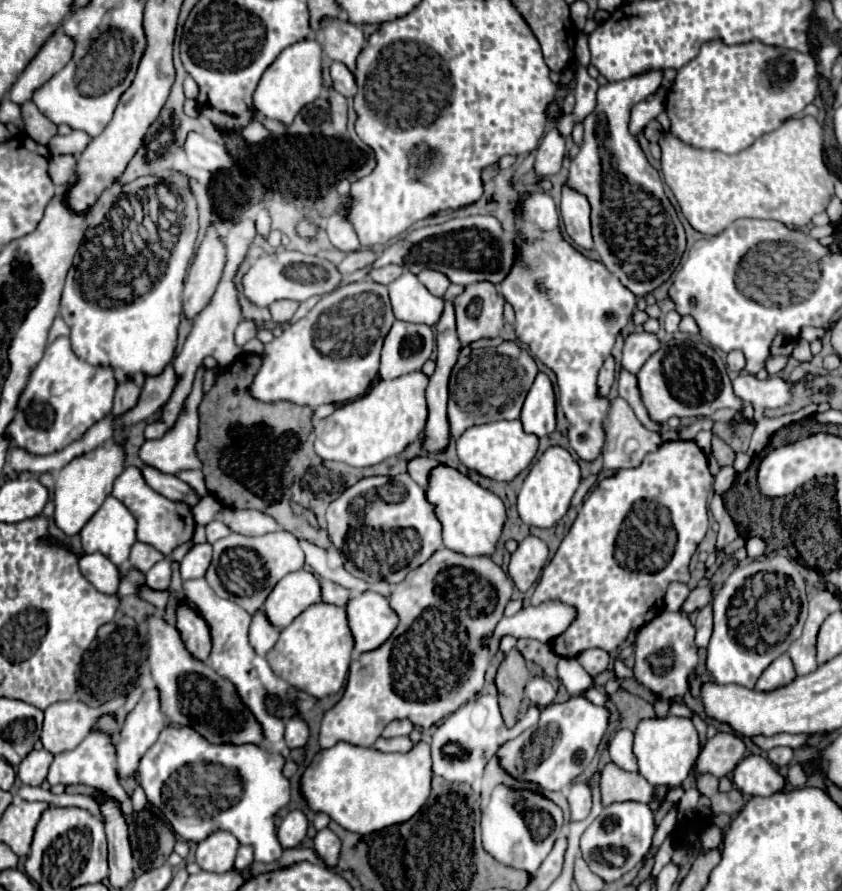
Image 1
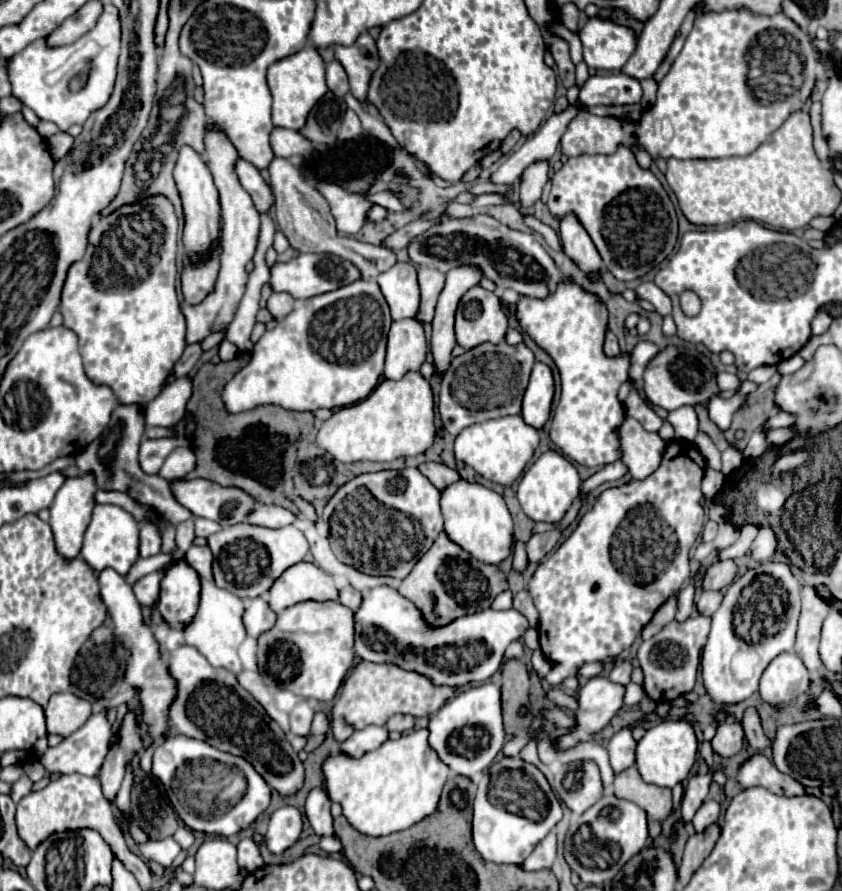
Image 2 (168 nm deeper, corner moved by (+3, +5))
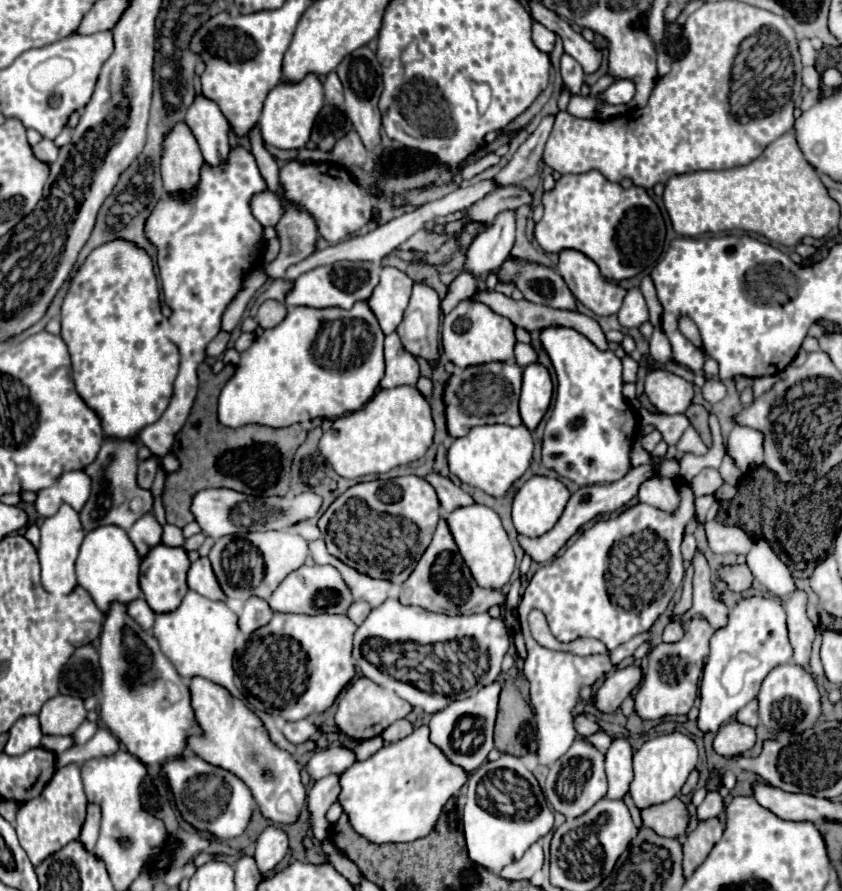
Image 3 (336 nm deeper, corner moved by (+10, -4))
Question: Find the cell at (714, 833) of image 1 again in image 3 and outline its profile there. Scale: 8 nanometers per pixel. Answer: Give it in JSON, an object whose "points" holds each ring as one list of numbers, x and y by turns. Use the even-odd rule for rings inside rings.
{"points":[[708,792,708,796,704,798,704,802,698,806,698,820,708,820,718,816,724,810,724,802,722,796,718,792]]}

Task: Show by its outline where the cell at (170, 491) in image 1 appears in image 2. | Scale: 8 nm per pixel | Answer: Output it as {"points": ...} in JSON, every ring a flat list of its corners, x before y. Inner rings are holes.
{"points":[[177,479,171,481,175,501,187,507,197,517,207,517,223,527,241,523,245,515,255,509,255,501,235,487,221,487,205,479]]}

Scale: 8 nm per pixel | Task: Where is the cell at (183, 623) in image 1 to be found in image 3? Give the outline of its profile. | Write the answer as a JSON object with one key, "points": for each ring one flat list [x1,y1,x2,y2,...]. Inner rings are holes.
{"points":[[156,544,150,548,150,552,142,558,140,564,140,588,144,594,144,600,154,612,172,612,178,608,180,600,188,592,186,586,186,572,190,568,190,560,184,548,180,546,166,546,166,544]]}

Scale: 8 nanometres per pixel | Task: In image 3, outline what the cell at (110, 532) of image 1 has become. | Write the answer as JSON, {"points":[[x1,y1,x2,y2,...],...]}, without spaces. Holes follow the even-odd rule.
{"points":[[100,526,88,532,80,546,80,554,76,560,76,578,78,584,92,596,96,606,104,614,108,614,114,602,130,604,132,600,138,600,142,596,138,584,138,568,140,556,128,534,118,526]]}

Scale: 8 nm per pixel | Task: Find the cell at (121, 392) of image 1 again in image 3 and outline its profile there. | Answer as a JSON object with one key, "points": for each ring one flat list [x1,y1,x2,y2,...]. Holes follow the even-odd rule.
{"points":[[106,438,96,460,90,466,86,466,84,472,92,478,92,494,80,512,80,522,86,532,90,532,92,528,106,526,106,524,116,524,128,530,140,516,152,510,152,494,148,490,138,488,136,484,136,468,138,468,136,452,138,452,138,446,134,444,134,440,108,440],[134,498,142,500,142,506,138,512,130,508,130,502]]}

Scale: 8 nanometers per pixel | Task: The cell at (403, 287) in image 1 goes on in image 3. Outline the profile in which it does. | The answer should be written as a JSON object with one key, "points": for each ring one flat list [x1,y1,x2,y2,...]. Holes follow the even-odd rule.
{"points":[[382,268,380,284,374,288,368,306,378,318,384,334,392,334,402,322,402,314,408,306,412,284,414,282,404,272,396,268]]}

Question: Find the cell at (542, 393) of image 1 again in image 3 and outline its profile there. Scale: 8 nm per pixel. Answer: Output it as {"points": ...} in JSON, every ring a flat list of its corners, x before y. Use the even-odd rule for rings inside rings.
{"points":[[530,364,522,374,522,396,520,396,520,416,528,430,536,430,544,418,552,400,552,380,550,372,542,364]]}

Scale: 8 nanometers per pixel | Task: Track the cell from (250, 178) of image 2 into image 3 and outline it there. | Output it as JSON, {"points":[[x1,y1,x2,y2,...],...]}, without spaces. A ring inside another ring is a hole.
{"points":[[262,192,252,198,252,212,262,226,276,226,284,216,284,206,276,194]]}

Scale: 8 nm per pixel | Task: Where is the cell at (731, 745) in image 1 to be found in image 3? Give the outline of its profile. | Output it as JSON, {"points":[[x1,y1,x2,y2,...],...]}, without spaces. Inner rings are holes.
{"points":[[738,720,726,722,716,738,714,738,714,750,722,756,736,756,746,750,750,750,756,744,756,732,752,726,740,724]]}

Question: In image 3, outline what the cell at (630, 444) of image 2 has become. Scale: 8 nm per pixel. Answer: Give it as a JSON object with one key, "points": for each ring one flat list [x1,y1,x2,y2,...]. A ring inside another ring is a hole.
{"points":[[654,476,654,478,646,480,640,486,638,498,640,498,640,502,646,502,664,512,676,512,676,508,680,506,680,496,676,492,674,482,668,478,662,478,662,476]]}

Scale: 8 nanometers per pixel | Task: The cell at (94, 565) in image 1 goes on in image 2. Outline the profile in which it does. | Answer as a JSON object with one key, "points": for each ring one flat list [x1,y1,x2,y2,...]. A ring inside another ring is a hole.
{"points":[[107,567,107,571,99,571,97,581,99,581,99,587,101,587,101,597,103,597,103,601,105,601,107,609,109,609,111,621,115,625,115,635,131,651,131,657,127,661,125,681,139,689,141,719,149,725,151,733,155,735,155,743,147,751,143,751,143,755,139,757,141,771,149,773,151,771,151,753,165,739,165,733,167,733,167,725,169,725,167,709,169,709,169,705,171,705,171,701,175,697,175,681,173,681,173,677,169,677,167,663,157,651,157,641,153,637,153,629,143,623,141,605,137,603,137,599,133,595,133,589,125,583,125,579,117,571,111,571,111,567]]}

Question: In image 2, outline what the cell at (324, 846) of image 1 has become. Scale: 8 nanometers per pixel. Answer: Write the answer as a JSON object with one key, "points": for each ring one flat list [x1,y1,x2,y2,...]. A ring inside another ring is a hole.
{"points":[[323,787,309,793,307,803,305,803,305,815,307,815,313,831,321,837,333,835,333,817,329,813,329,807,331,807,331,801]]}

